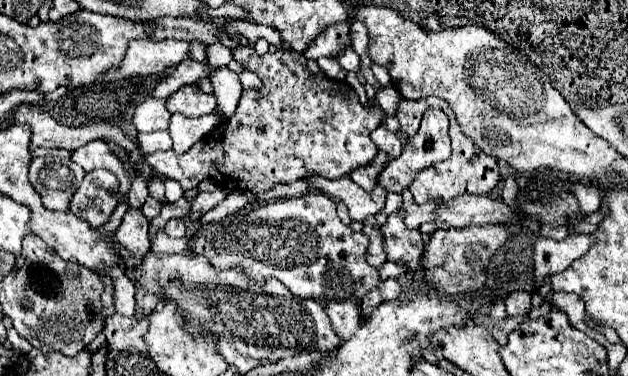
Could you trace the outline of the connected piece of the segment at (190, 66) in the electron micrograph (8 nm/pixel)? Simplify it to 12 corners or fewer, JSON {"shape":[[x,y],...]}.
{"shape":[[181,61],[151,97],[167,99],[183,85],[207,77],[211,67],[197,61]]}

